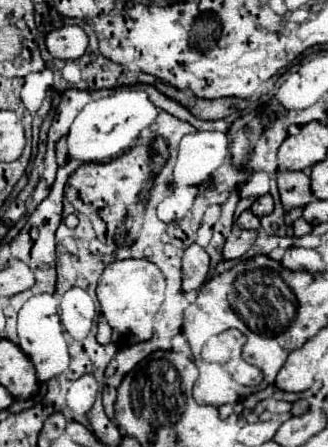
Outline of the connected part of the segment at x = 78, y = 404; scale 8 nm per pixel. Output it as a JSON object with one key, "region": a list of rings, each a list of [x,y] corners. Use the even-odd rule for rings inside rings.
{"region":[[[85,374],[85,376],[77,378],[75,382],[71,382],[67,402],[69,402],[71,410],[77,416],[81,416],[81,414],[87,414],[87,410],[93,406],[95,394],[97,394],[97,380],[93,374]]]}

